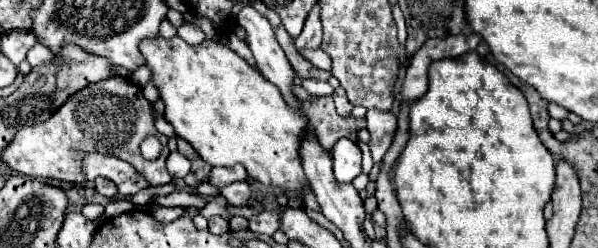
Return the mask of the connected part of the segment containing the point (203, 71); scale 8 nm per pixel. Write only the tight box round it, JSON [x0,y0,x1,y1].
[138,34,306,190]

